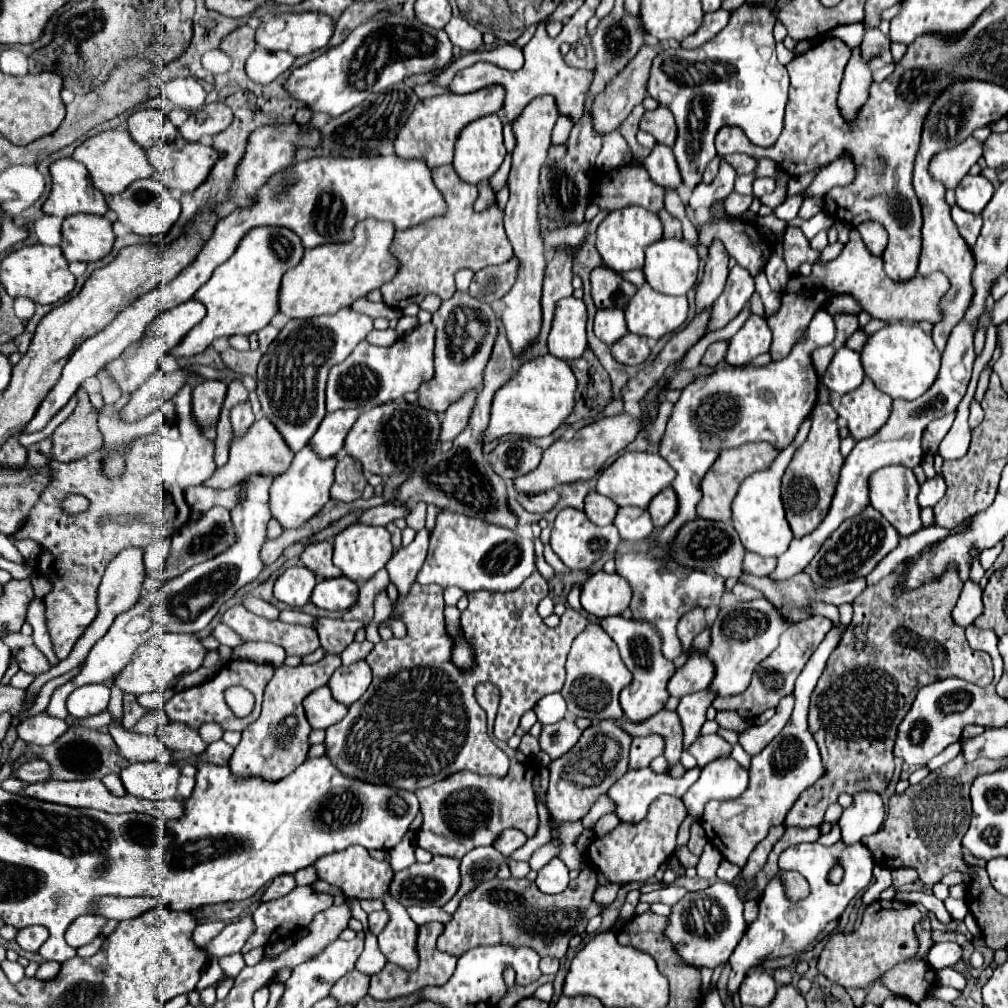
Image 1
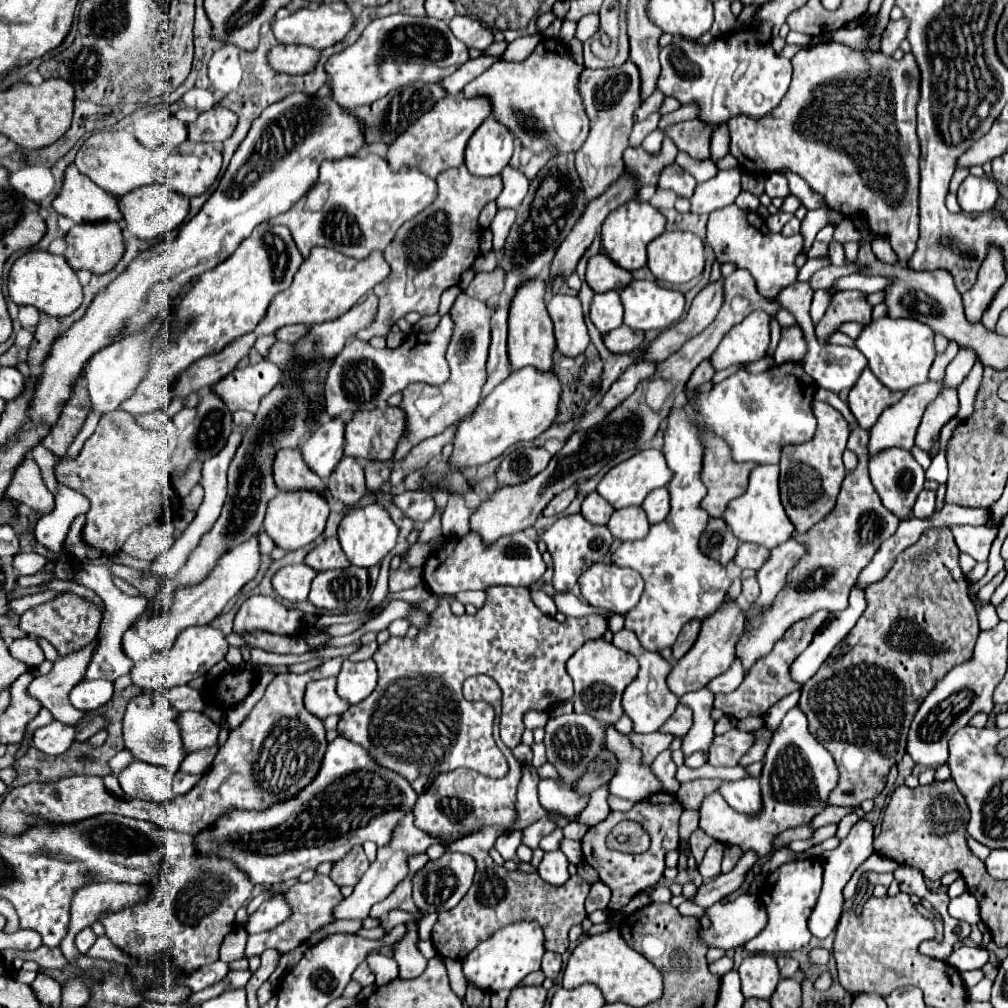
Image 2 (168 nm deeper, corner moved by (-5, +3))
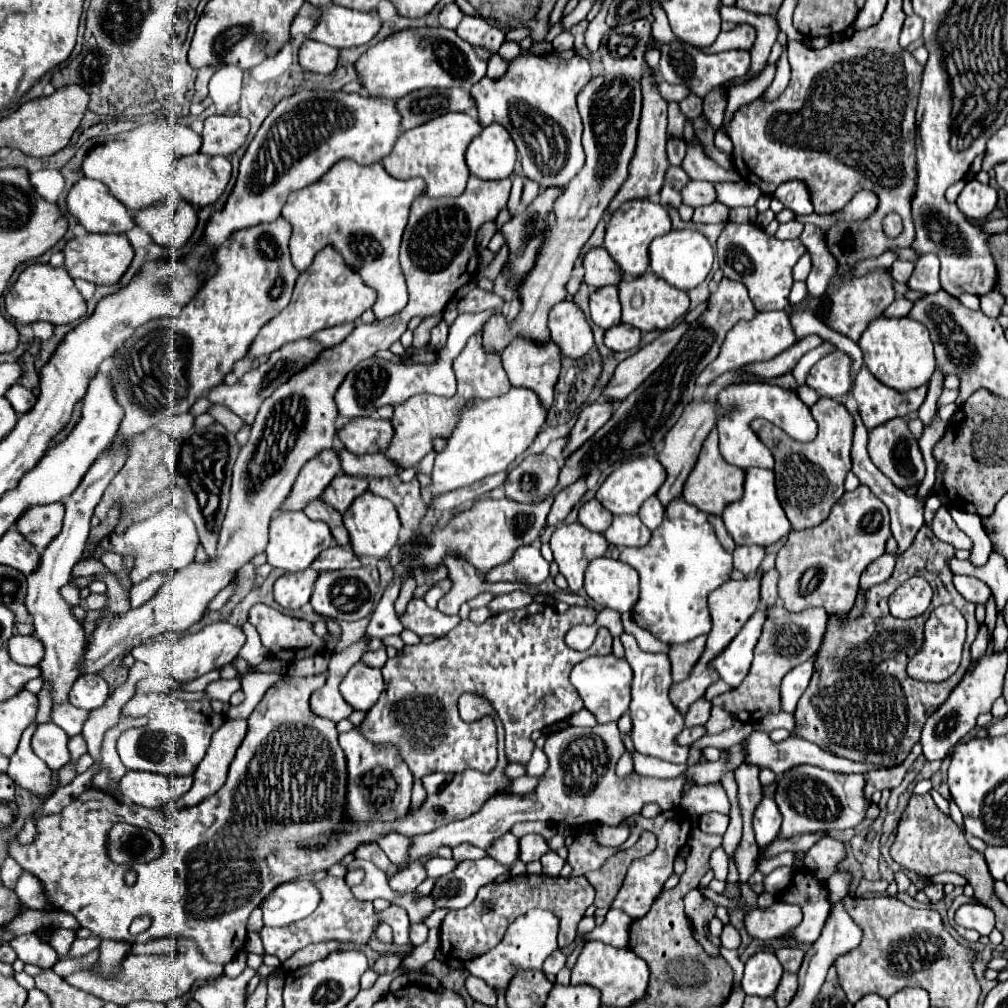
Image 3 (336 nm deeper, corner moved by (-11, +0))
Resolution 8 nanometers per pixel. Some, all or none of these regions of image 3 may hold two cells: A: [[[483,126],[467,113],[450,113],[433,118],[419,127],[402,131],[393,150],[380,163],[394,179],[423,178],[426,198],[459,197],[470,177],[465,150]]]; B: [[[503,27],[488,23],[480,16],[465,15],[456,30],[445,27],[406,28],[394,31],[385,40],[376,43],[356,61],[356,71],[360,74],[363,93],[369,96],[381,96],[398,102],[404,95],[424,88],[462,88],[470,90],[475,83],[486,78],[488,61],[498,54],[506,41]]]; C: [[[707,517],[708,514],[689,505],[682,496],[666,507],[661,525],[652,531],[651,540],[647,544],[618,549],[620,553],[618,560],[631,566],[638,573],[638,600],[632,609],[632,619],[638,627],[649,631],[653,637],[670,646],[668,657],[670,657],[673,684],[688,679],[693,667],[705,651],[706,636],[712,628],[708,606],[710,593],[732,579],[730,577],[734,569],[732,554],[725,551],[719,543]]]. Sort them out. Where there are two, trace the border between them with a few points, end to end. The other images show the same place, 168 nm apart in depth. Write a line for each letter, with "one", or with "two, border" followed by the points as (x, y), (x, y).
A: one
B: two, border (456, 30), (455, 32), (470, 44), (482, 46), (494, 53)
C: two, border (705, 636), (701, 634), (686, 642), (675, 643), (670, 646)

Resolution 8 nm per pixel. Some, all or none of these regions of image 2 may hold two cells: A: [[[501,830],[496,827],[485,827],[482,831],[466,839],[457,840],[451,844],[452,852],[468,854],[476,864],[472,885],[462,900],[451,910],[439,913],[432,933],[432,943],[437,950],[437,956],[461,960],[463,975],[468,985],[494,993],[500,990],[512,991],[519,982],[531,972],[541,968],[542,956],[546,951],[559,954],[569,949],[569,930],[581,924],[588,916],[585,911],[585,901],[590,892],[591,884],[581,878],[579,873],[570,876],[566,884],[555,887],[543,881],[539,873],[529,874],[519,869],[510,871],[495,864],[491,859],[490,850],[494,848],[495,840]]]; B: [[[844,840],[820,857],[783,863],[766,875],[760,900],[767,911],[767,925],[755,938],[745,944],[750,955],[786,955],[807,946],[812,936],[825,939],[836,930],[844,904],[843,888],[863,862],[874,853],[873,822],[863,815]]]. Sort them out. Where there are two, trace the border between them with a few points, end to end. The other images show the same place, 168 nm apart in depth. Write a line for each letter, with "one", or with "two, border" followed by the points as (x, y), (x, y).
A: two, border (546, 950), (543, 947), (541, 928), (534, 921), (517, 921), (497, 929), (461, 960)
B: two, border (820, 857), (823, 869), (822, 887), (807, 923), (812, 935)

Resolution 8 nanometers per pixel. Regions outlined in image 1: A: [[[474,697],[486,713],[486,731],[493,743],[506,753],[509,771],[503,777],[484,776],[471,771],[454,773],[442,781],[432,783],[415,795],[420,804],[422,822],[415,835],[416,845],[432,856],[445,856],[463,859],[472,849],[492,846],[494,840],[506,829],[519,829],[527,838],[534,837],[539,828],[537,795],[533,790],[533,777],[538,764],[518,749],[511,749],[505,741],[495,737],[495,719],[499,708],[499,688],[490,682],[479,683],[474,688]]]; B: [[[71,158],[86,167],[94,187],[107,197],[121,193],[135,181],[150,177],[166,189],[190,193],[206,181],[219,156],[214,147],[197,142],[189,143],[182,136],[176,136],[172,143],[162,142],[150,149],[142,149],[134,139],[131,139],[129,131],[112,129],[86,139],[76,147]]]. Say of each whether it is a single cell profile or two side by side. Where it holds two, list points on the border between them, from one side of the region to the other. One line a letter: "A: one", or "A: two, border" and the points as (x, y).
A: one
B: two, border (148, 149), (145, 152), (145, 157), (152, 168), (152, 176)

